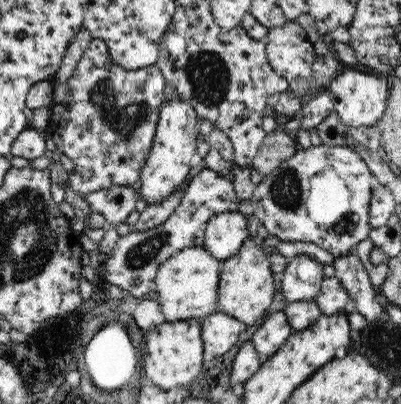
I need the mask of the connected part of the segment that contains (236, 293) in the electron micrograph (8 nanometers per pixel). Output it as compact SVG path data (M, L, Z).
M247 238L241 249L221 263L218 287L218 311L235 317L246 326L254 325L267 313L275 297L275 282L271 270L270 254L256 239Z

